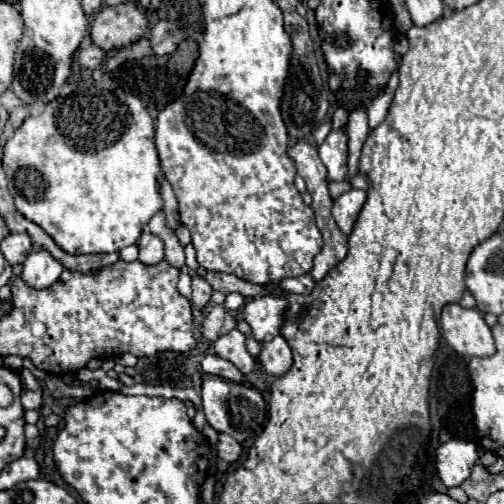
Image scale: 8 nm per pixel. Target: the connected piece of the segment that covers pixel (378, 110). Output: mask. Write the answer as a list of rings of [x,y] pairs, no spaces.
[[[394,71],[392,79],[388,81],[386,91],[384,91],[380,97],[372,99],[372,103],[370,103],[370,109],[368,109],[370,129],[376,129],[376,127],[384,121],[384,117],[386,117],[386,113],[388,113],[388,107],[390,107],[390,101],[392,101],[392,95],[394,95],[396,87],[398,87],[398,73]]]

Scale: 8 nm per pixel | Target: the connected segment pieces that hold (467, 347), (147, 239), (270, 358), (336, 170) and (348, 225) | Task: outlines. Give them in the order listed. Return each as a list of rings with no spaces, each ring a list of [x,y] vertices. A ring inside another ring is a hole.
[[[446,305],[440,319],[446,343],[462,357],[492,357],[494,337],[478,309],[464,309],[460,305]]]
[[[148,229],[140,235],[138,239],[138,249],[140,249],[140,261],[144,265],[156,265],[164,259],[164,245],[162,239],[154,233],[150,233]]]
[[[282,335],[260,345],[258,361],[268,375],[284,375],[292,367],[292,351]]]
[[[342,129],[330,131],[326,141],[318,147],[318,155],[328,169],[330,181],[342,181],[346,177],[346,159],[348,159],[348,135]]]
[[[350,189],[348,193],[340,195],[336,201],[334,201],[334,209],[332,209],[332,215],[338,223],[338,227],[342,229],[342,233],[350,235],[352,227],[354,227],[354,221],[362,209],[366,201],[366,191],[360,191],[360,189]]]

